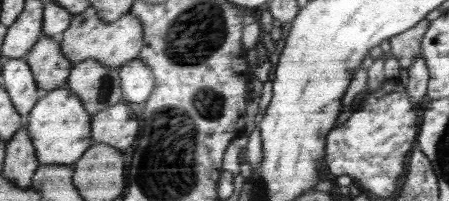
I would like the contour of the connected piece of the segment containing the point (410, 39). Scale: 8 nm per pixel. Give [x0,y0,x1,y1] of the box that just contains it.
[390,18,430,68]

